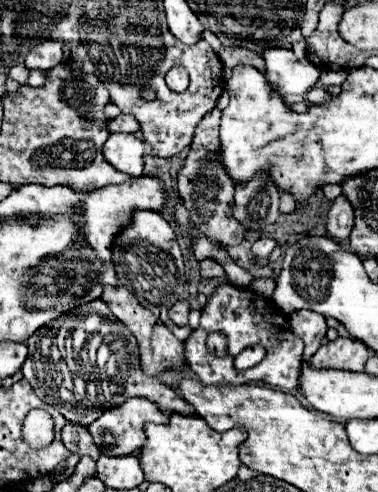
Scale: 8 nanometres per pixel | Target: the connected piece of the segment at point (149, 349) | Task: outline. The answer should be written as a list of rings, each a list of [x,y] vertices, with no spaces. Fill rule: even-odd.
[[[122,286],[118,288],[104,288],[102,300],[108,304],[110,312],[128,326],[128,330],[136,336],[138,340],[138,348],[140,348],[140,366],[148,376],[156,376],[164,370],[182,370],[184,366],[184,344],[164,326],[164,322],[156,316],[152,316],[152,312],[148,312],[144,306],[138,304],[138,300]]]

